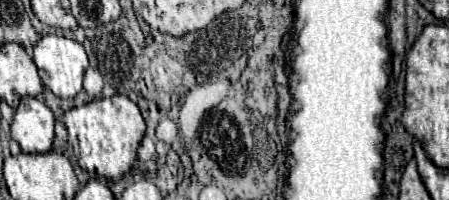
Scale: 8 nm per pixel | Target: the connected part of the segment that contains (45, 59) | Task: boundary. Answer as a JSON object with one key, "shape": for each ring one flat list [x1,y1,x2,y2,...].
{"shape":[[44,35,34,45,34,63,38,67,44,87,50,89,56,97,74,99,82,91,82,77,84,77,84,71,88,69,88,57,83,45,78,41,60,37,60,35]]}

